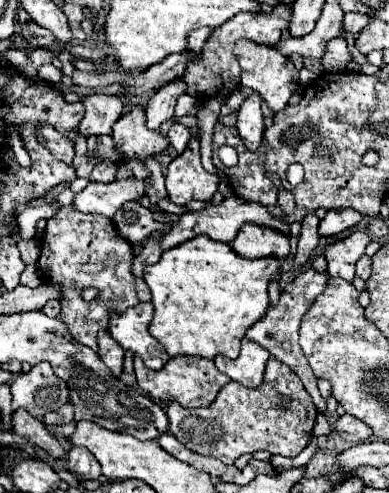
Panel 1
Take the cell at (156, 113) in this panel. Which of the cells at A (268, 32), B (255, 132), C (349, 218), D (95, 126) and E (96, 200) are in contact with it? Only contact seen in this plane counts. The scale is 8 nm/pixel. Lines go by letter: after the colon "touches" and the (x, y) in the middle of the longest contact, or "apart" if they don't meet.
A: touches (185, 83)
B: apart
C: apart
D: apart
E: apart

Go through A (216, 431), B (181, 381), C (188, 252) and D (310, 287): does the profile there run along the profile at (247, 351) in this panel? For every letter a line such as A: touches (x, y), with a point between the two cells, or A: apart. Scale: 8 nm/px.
A: touches (247, 386)
B: touches (220, 371)
C: touches (227, 356)
D: touches (258, 344)

